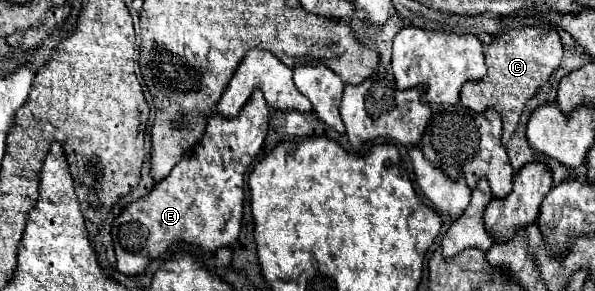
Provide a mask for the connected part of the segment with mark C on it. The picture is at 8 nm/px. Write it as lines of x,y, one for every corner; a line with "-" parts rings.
550,24
526,26
520,30
502,32
494,44
486,46
486,66
488,74
482,82
468,82
462,88
460,102
474,110
476,114
484,114
486,110
496,110
502,118
502,144
508,144
518,128
520,114
526,102
550,80
556,68
562,62
562,42
556,28

